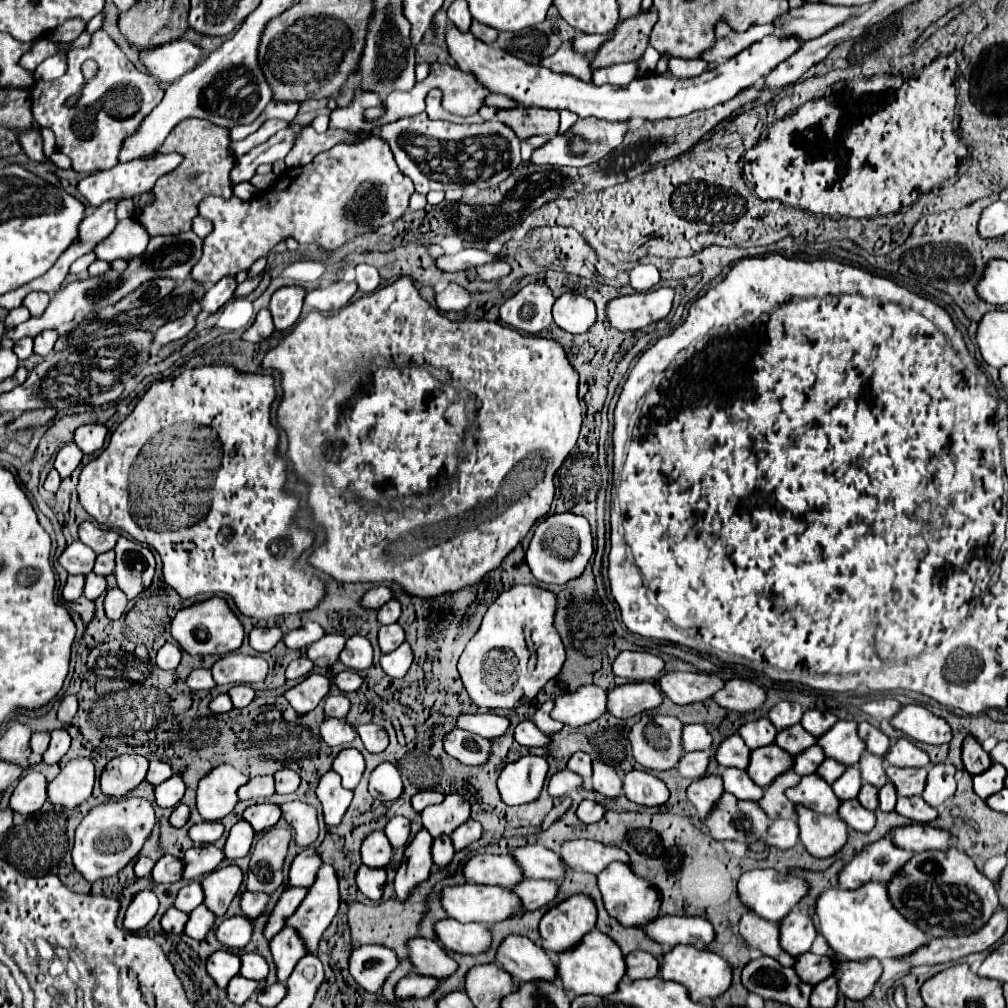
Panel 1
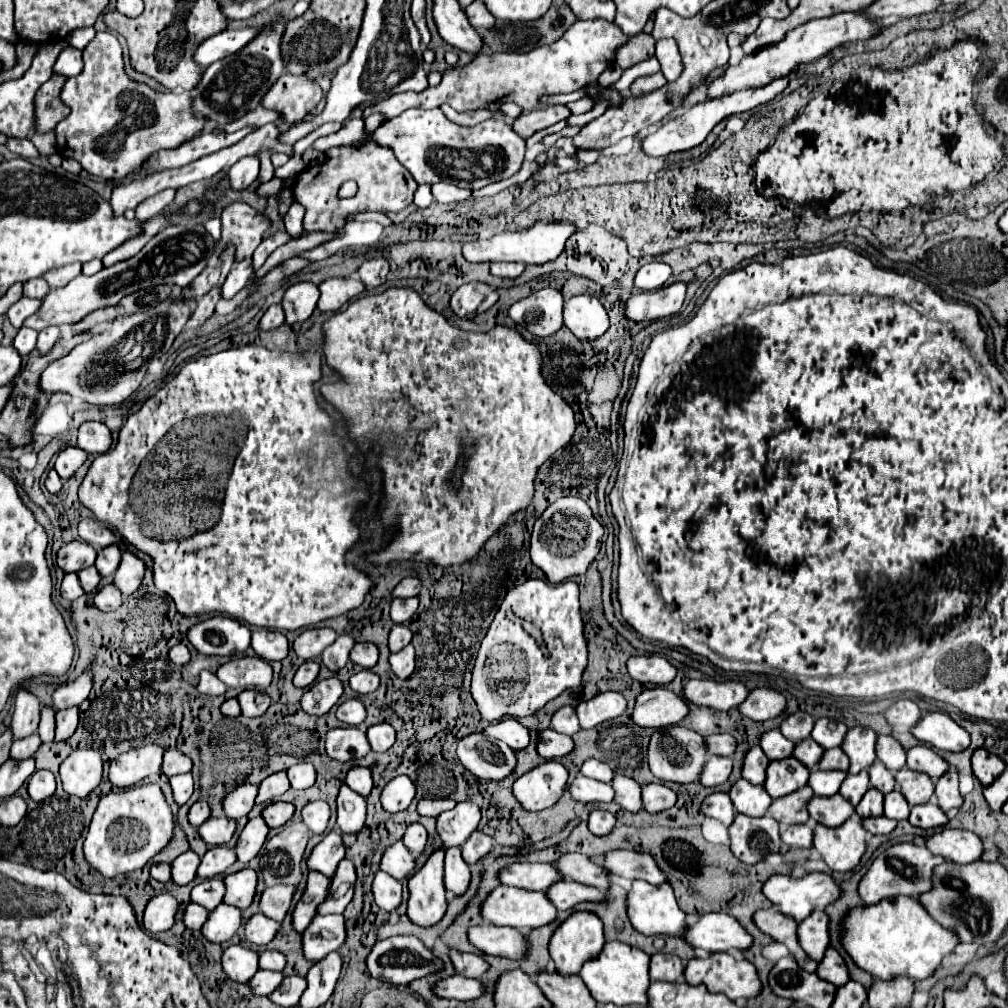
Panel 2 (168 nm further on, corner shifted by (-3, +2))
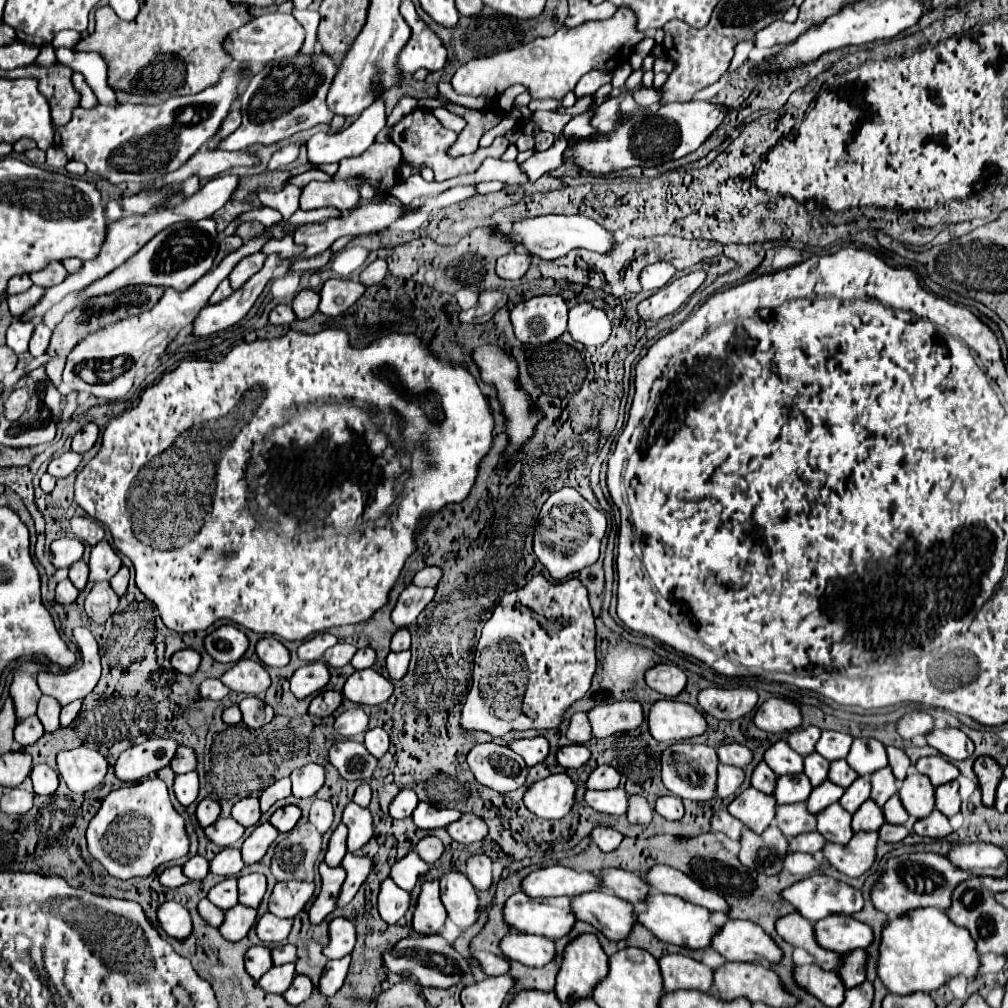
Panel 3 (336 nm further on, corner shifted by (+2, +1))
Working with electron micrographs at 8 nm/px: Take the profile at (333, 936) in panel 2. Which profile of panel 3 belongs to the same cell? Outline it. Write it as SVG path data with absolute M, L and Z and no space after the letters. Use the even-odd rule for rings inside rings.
M343 917L329 921L329 943L323 949L327 959L341 959L353 951L355 945L355 927Z

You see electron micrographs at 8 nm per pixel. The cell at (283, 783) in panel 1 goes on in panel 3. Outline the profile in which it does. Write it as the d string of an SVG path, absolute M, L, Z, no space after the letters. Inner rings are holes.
M309 763L305 767L299 767L291 773L293 783L293 795L295 797L313 797L325 781L325 771L317 763Z

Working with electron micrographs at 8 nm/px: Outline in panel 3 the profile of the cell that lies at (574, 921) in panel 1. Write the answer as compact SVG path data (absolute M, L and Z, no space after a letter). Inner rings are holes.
M593 933L577 935L563 951L555 995L567 1007L581 997L591 997L593 985L605 977L607 955Z

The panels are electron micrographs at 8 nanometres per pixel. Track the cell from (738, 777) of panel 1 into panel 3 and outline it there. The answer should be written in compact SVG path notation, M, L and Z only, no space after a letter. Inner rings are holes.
M747 787L729 803L727 811L751 831L761 833L775 817L775 801L773 795L765 795L753 787Z

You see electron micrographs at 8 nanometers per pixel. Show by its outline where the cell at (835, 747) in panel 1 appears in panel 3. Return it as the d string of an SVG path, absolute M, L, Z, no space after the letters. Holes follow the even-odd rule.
M855 737L851 745L851 753L847 755L847 763L859 775L871 775L877 769L887 767L885 745L877 739Z

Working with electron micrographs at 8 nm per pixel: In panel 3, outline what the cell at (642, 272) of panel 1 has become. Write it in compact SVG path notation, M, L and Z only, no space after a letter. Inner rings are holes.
M657 261L653 265L647 265L641 271L639 281L641 281L643 291L657 291L657 289L665 287L671 281L673 275L675 275L673 265L669 265L667 261Z

